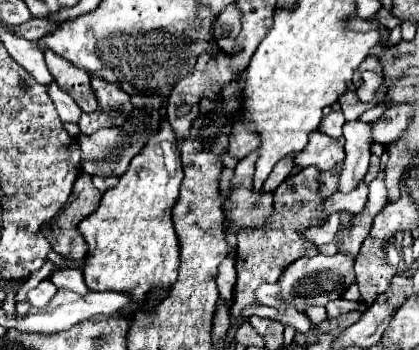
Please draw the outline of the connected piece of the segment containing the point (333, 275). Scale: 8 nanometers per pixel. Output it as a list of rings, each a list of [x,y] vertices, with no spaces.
[[[336,253],[332,257],[316,255],[316,257],[302,257],[290,263],[278,279],[280,297],[284,303],[294,307],[296,311],[306,311],[310,305],[326,305],[332,299],[340,299],[342,293],[354,283],[354,261],[344,255]]]

